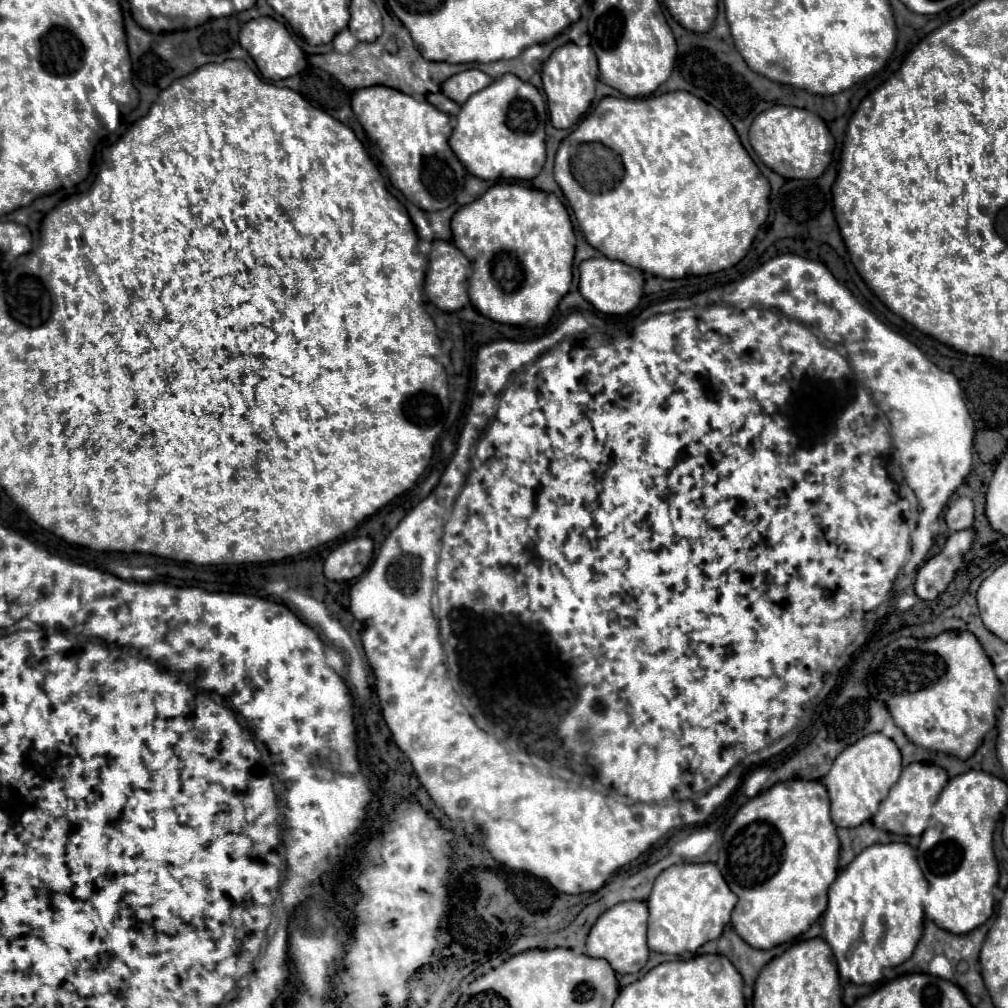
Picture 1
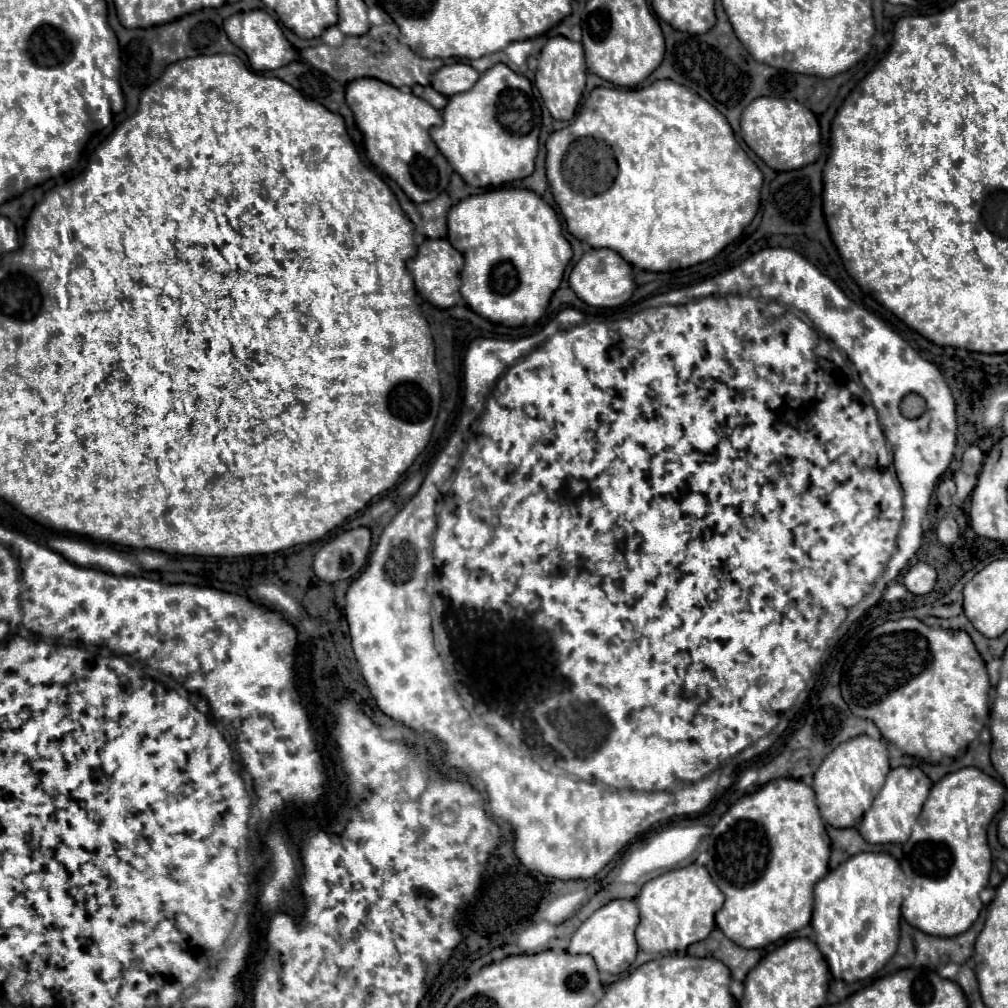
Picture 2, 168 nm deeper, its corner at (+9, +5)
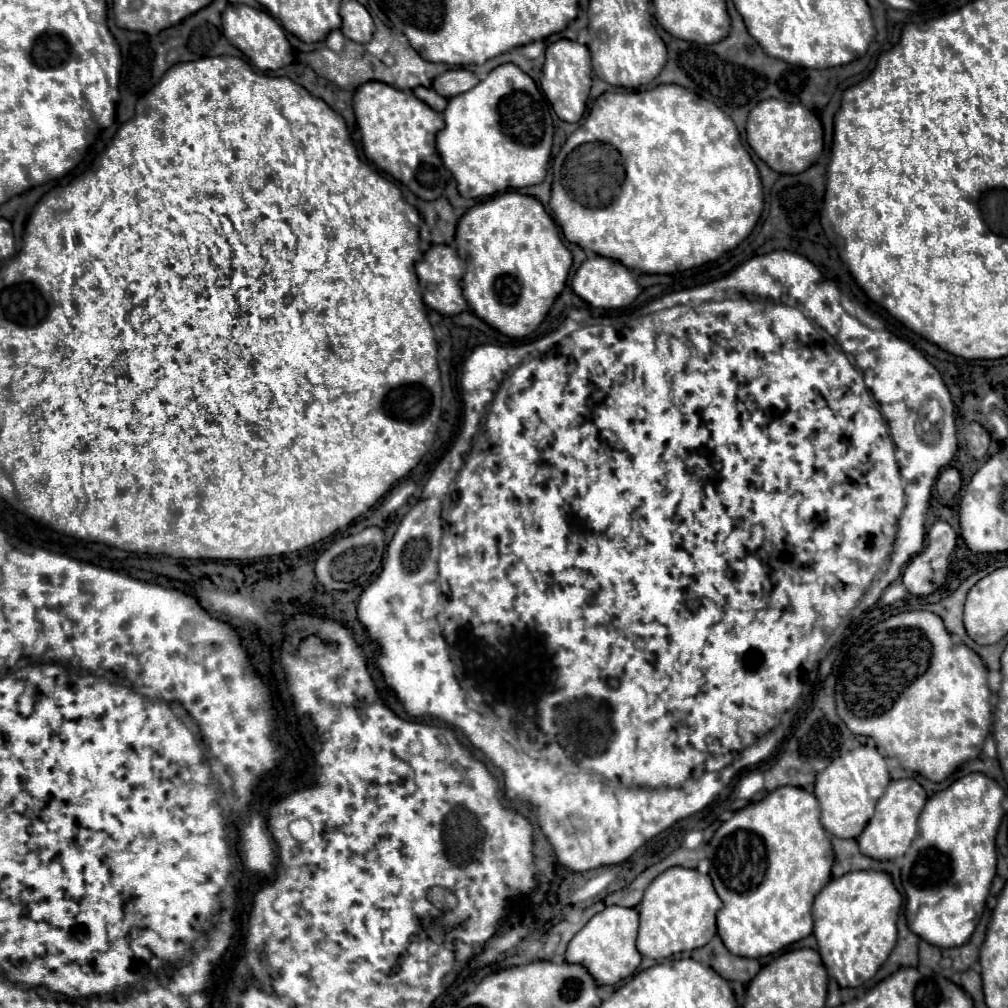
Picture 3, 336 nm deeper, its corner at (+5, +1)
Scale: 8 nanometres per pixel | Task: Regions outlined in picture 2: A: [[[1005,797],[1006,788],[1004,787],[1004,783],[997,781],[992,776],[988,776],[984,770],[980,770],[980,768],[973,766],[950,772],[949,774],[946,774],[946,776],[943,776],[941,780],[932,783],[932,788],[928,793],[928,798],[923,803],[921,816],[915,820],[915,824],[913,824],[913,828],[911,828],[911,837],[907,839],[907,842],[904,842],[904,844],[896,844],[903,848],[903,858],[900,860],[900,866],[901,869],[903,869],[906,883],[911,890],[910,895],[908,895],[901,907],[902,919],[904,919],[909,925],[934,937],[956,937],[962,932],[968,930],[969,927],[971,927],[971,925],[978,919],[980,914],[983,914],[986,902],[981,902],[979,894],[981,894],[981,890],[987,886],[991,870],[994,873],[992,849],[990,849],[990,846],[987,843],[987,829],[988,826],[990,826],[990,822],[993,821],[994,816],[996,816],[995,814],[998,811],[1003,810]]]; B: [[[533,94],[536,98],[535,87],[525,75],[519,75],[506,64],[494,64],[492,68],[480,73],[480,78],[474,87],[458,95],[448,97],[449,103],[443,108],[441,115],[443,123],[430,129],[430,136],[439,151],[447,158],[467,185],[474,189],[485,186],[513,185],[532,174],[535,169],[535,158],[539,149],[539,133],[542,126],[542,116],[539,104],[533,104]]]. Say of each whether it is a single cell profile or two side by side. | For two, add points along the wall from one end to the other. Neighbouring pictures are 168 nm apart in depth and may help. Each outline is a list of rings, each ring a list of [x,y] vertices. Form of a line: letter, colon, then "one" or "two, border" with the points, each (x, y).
A: one
B: one

